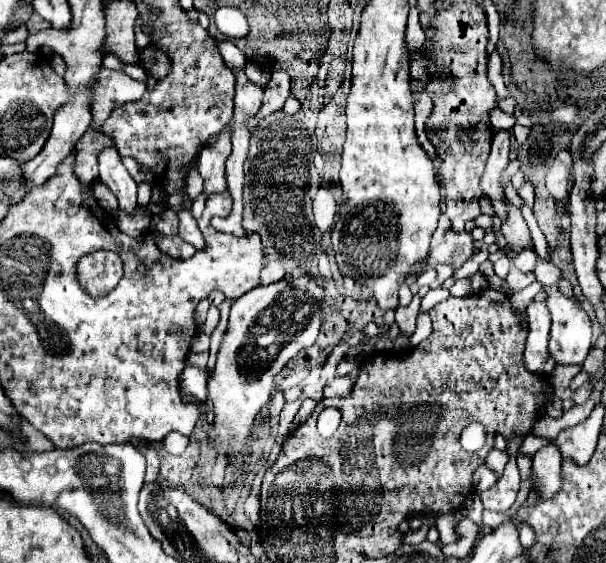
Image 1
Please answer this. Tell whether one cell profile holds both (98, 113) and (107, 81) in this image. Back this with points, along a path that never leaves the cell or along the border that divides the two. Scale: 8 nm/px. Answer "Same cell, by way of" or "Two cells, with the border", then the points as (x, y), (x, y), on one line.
Same cell, by way of (105, 97)

